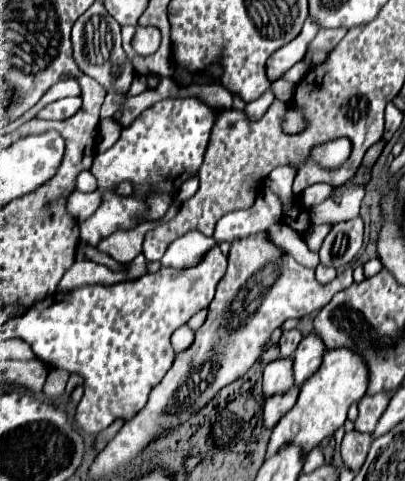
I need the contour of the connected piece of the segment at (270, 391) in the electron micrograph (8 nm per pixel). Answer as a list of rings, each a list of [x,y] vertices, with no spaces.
[[[276,359],[264,367],[264,399],[286,393],[292,385],[292,359]]]

